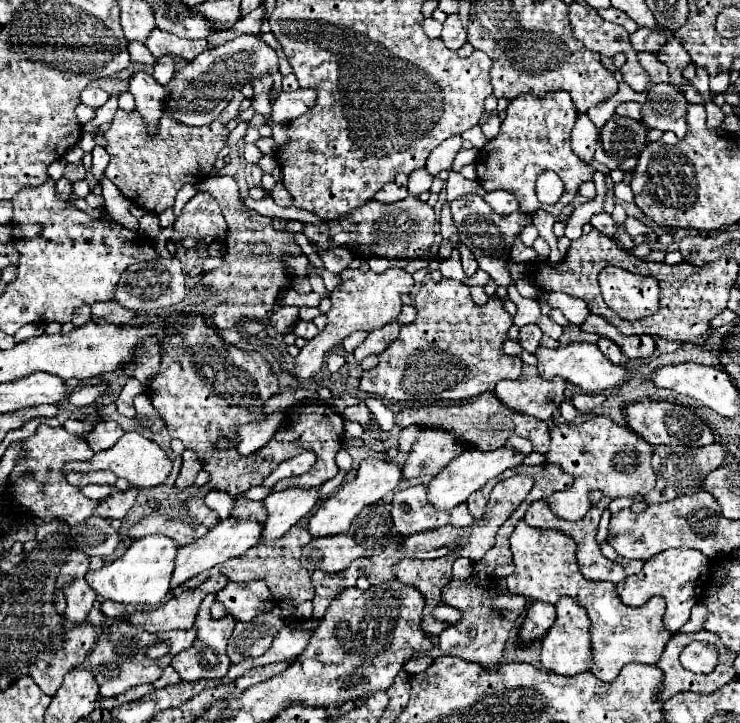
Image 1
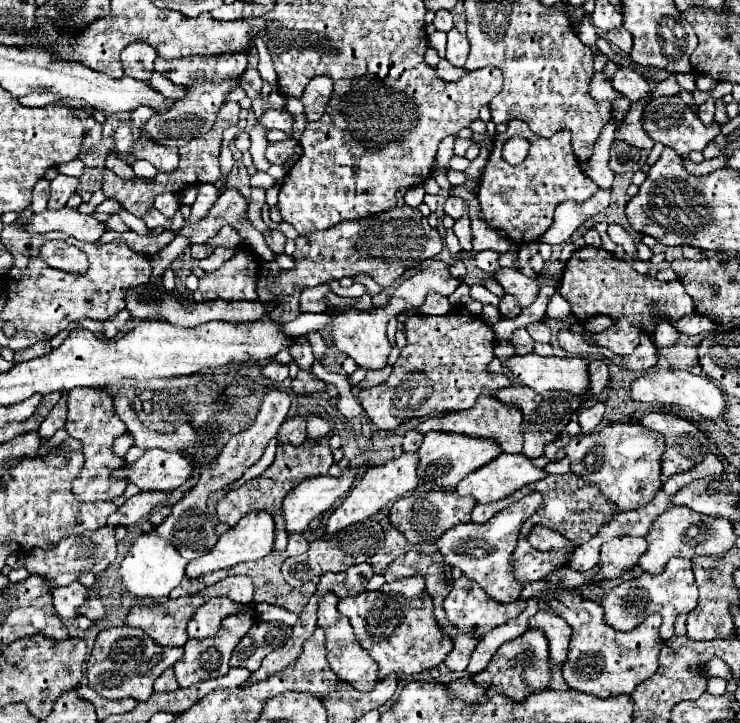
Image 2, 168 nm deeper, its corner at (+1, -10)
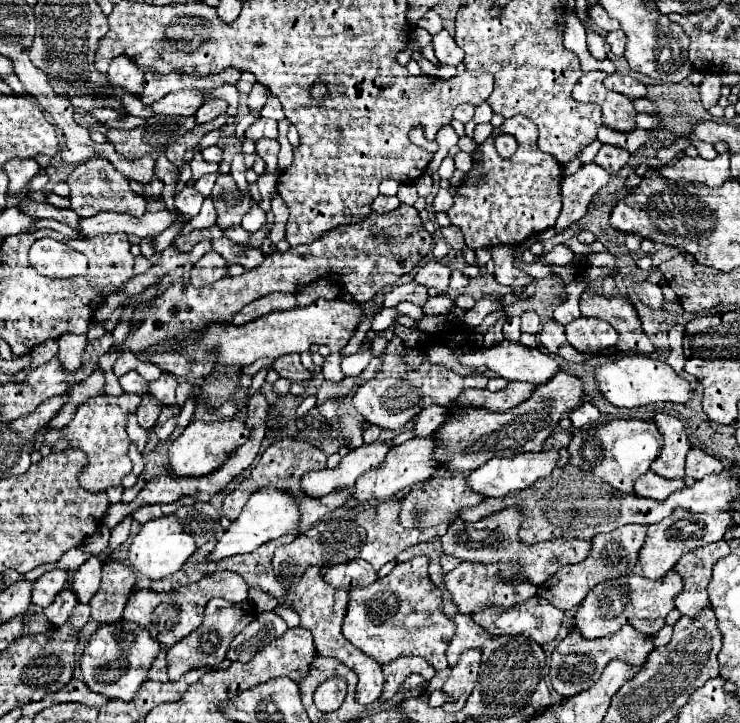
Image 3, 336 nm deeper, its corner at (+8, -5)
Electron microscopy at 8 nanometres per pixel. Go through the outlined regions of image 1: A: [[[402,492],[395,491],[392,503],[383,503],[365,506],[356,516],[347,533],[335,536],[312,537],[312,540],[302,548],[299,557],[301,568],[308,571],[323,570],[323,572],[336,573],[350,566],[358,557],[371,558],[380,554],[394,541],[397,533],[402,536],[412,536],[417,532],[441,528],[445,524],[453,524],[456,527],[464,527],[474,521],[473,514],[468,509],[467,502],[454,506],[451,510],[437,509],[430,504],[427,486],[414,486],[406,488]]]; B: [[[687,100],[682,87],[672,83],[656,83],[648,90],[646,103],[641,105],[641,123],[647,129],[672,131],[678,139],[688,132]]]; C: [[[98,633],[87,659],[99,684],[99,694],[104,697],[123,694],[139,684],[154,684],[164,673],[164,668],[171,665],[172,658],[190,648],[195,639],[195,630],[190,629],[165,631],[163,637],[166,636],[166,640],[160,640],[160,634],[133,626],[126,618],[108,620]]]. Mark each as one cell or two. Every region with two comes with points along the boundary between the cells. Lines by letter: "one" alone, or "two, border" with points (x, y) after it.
A: two, border (391, 504), (389, 514), (393, 528), (397, 532)
B: one
C: one

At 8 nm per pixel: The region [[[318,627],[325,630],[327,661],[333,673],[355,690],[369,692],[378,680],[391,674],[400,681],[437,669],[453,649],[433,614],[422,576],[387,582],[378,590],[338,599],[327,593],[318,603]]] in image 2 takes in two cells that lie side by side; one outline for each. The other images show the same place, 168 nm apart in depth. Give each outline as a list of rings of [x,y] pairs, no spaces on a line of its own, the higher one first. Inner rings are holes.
[[[412,576],[393,582],[387,582],[378,590],[364,591],[357,596],[339,599],[338,609],[353,627],[353,632],[359,644],[371,655],[378,665],[379,680],[387,678],[391,674],[397,675],[400,681],[409,676],[437,669],[447,659],[449,652],[453,649],[452,641],[445,635],[439,624],[435,621],[433,614],[433,602],[427,595],[426,586],[422,576]]]
[[[330,593],[322,596],[318,603],[317,622],[318,627],[325,630],[329,667],[341,681],[349,683],[355,690],[362,693],[369,692],[379,680],[377,662],[357,641],[351,623],[339,612],[338,603],[339,599]]]

